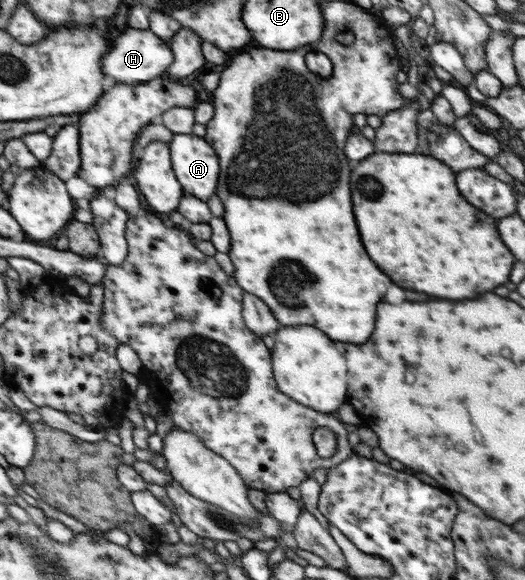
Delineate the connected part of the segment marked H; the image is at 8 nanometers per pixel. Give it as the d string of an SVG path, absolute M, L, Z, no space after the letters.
M127 26L124 32L115 34L114 44L111 54L103 59L103 72L107 72L107 76L113 76L121 84L139 84L155 80L159 76L167 76L175 62L175 52L170 42L161 40L150 28L139 30Z

